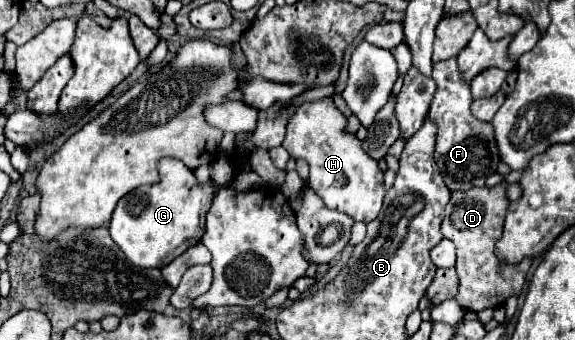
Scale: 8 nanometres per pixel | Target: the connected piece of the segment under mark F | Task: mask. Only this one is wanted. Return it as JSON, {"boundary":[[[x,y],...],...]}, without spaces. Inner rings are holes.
{"boundary":[[[448,58],[444,62],[434,64],[432,78],[434,78],[438,90],[430,104],[428,114],[438,126],[434,156],[436,156],[440,174],[446,182],[446,186],[450,188],[450,192],[484,186],[486,178],[496,172],[496,166],[500,162],[496,142],[494,142],[494,128],[492,128],[492,124],[480,122],[472,116],[470,86],[462,80],[462,74],[458,72],[458,66],[456,66],[456,58]]]}

